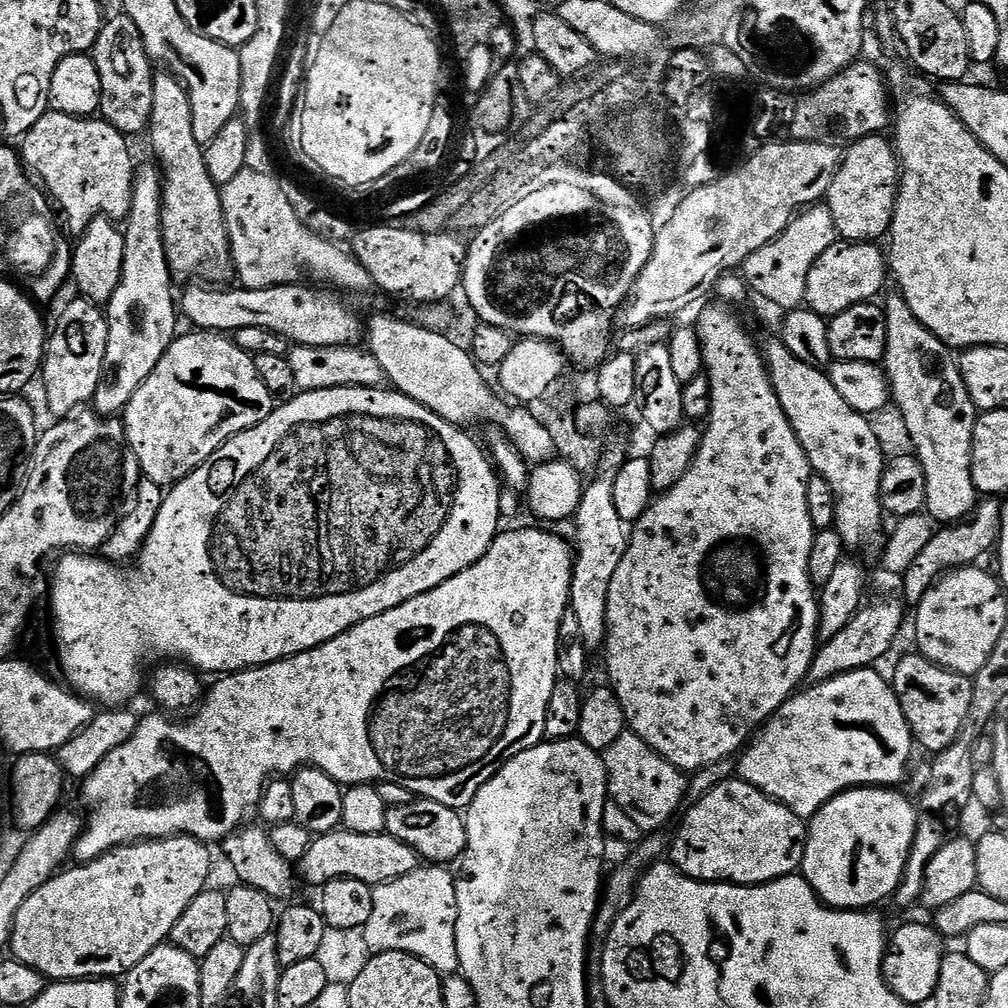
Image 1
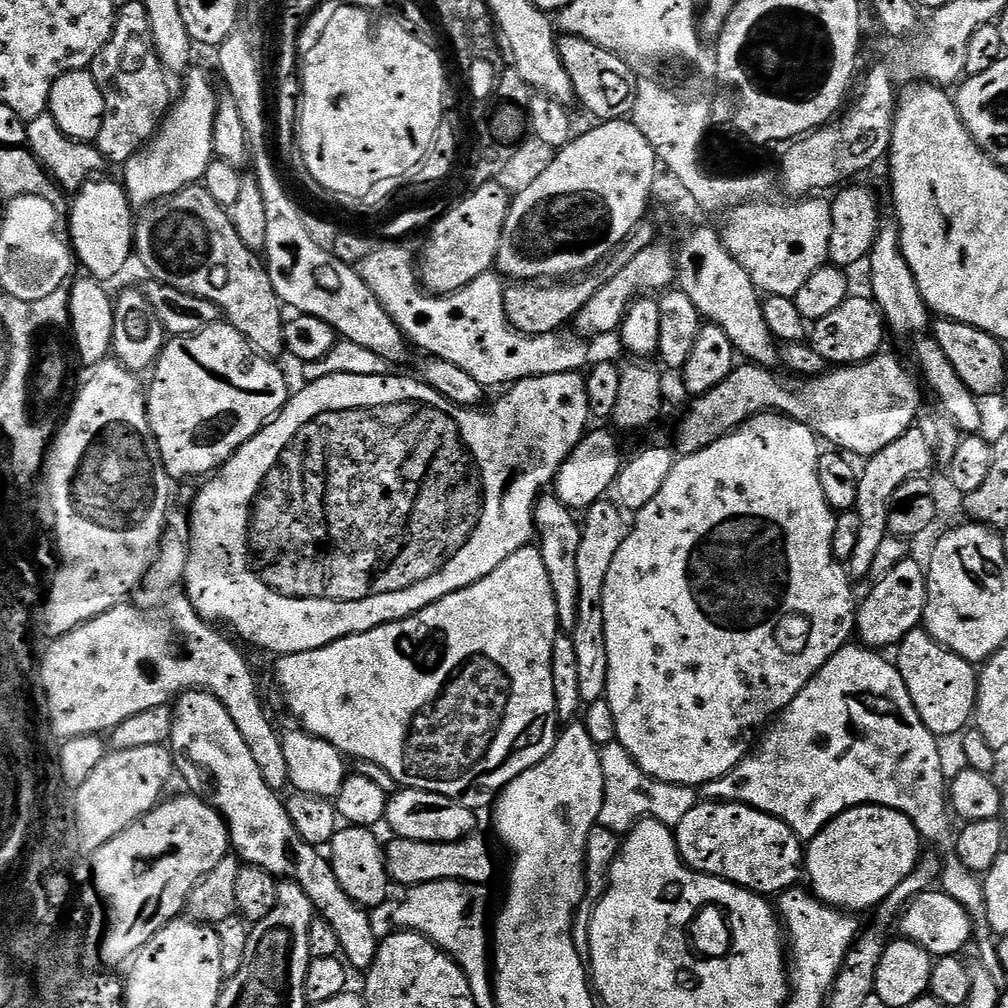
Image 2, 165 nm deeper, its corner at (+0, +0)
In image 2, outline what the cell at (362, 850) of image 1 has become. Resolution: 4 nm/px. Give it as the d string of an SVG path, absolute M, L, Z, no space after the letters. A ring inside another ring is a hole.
M473 834L466 837L464 840L459 840L458 842L446 842L445 844L439 844L438 842L418 842L417 840L402 840L399 838L393 839L393 844L390 843L386 848L386 859L388 862L388 871L390 873L391 879L396 880L400 884L408 884L407 886L415 886L417 884L429 884L430 882L442 882L443 880L463 880L465 884L483 884L487 885L488 880L492 880L496 876L496 856L492 853L492 848L487 844L486 841L480 837L480 834Z

